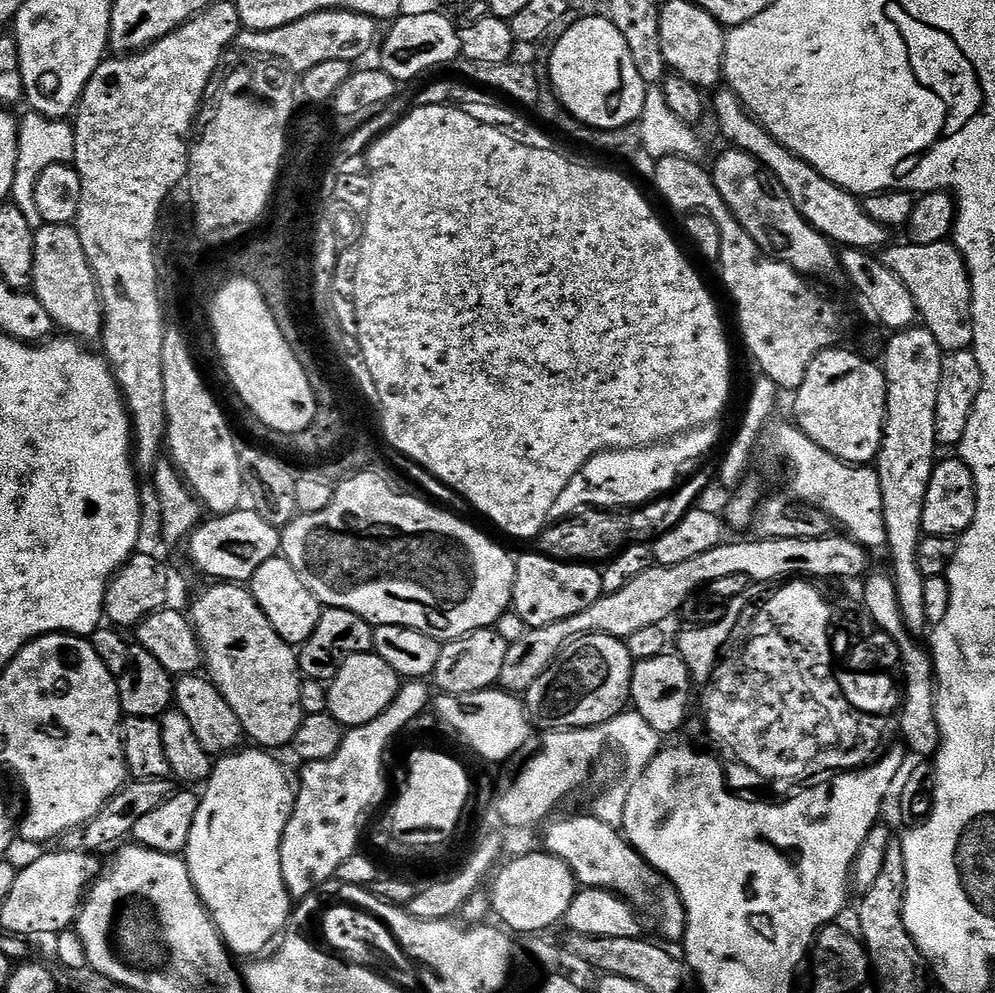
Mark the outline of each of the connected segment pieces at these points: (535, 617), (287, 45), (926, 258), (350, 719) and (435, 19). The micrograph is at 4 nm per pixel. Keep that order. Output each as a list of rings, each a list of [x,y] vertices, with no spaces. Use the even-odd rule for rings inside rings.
[[[543,554],[535,555],[519,557],[516,560],[516,577],[512,591],[511,607],[518,614],[518,618],[522,618],[522,622],[526,622],[528,629],[550,626],[550,622],[562,622],[562,618],[574,618],[574,614],[582,614],[582,610],[594,606],[594,602],[605,595],[599,567],[588,562],[569,562],[554,560]]]
[[[335,8],[329,12],[315,12],[274,30],[241,31],[236,37],[235,47],[241,48],[244,54],[283,62],[293,73],[303,74],[314,70],[314,66],[319,66],[321,62],[357,62],[362,59],[371,50],[372,43],[373,48],[377,43],[376,28],[377,21],[371,16],[350,12],[347,8]]]
[[[951,239],[922,246],[911,242],[889,243],[879,253],[886,270],[894,270],[902,278],[906,290],[914,297],[922,327],[934,334],[934,342],[945,354],[966,351],[974,345],[974,318],[972,317],[972,283],[964,255]]]
[[[375,651],[366,654],[354,654],[342,662],[338,674],[327,685],[328,690],[328,715],[334,717],[345,729],[357,728],[366,722],[374,722],[378,714],[394,702],[400,693],[402,678]]]
[[[416,12],[413,16],[401,14],[395,17],[388,37],[379,45],[379,67],[397,82],[412,80],[431,68],[440,68],[460,56],[460,34],[457,25],[452,25],[440,12]]]

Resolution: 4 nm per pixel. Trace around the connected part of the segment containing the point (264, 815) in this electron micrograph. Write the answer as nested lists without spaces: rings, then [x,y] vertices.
[[[248,746],[243,750],[221,755],[213,763],[212,777],[206,781],[206,787],[203,789],[205,792],[200,796],[198,814],[194,814],[190,842],[182,853],[190,870],[190,878],[200,895],[200,901],[212,915],[212,921],[216,923],[216,928],[224,940],[224,947],[233,957],[259,957],[263,953],[260,951],[285,931],[294,911],[294,901],[289,896],[282,878],[280,847],[282,834],[296,805],[296,788],[293,781],[292,784],[288,781],[283,766],[272,756],[275,755],[271,751]]]

